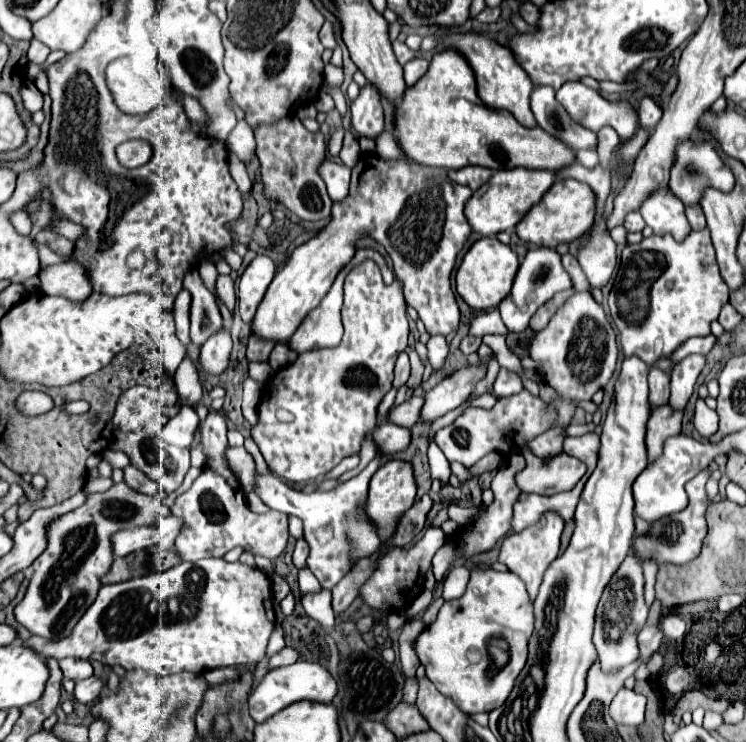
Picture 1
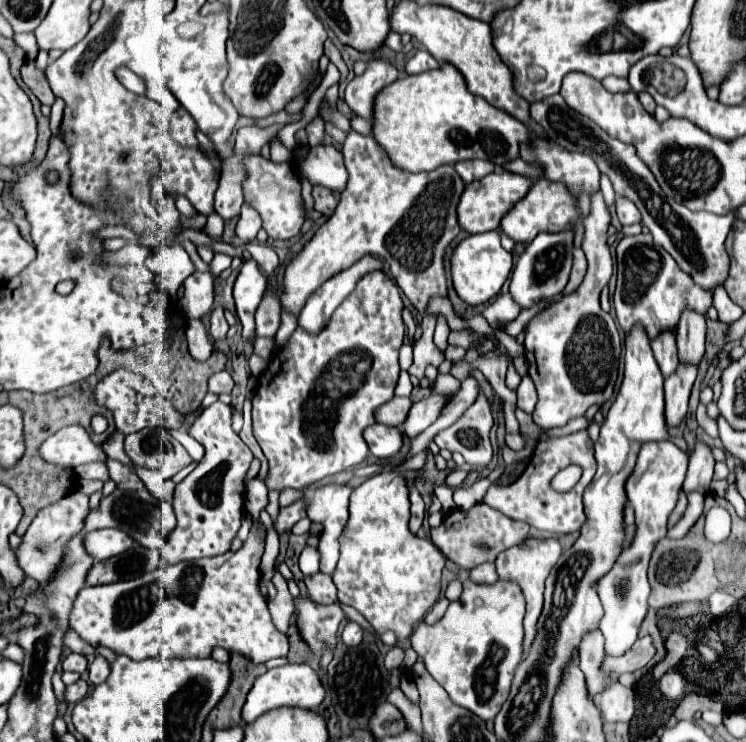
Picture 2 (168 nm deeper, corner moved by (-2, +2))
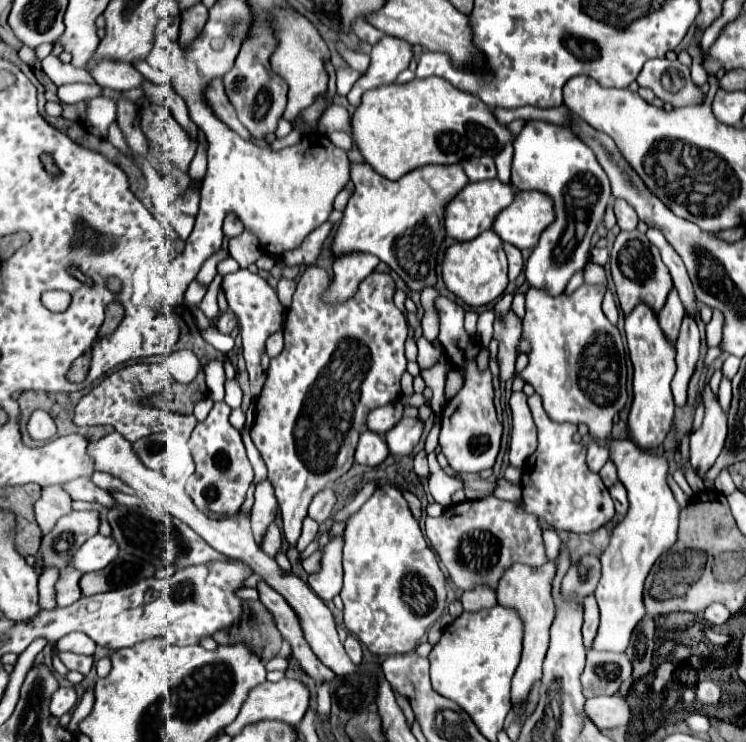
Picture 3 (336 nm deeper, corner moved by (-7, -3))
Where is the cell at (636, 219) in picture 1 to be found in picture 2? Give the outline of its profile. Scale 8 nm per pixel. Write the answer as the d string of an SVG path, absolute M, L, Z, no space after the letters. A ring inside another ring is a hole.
M616 197L616 215L618 215L618 221L620 221L622 225L640 223L636 205L634 205L632 201L626 201L626 197Z

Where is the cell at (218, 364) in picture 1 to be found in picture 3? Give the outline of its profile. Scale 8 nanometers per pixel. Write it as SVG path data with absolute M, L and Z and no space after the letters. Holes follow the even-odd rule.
M225 312L223 316L219 316L219 320L217 320L217 330L221 332L221 334L231 334L233 332L233 328L237 326L237 318L231 314L231 312Z

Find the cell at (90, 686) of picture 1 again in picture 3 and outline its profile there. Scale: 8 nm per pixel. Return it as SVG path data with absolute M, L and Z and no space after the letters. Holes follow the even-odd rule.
M59 688L51 698L51 714L59 718L59 716L71 712L71 708L77 704L77 700L79 700L79 696L77 696L75 688Z

